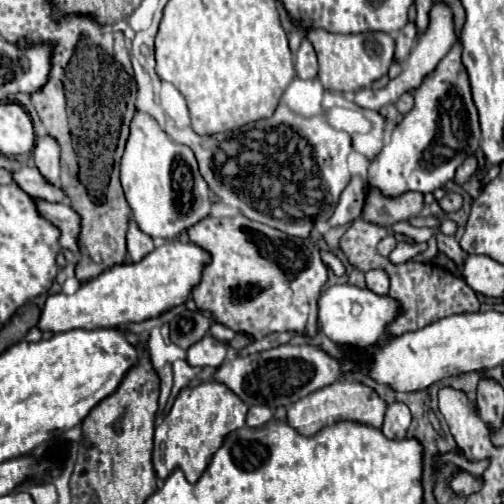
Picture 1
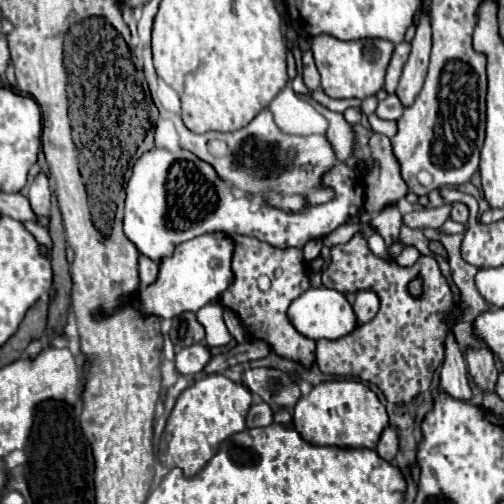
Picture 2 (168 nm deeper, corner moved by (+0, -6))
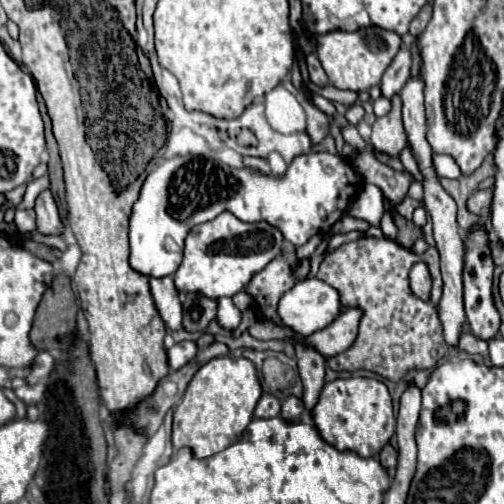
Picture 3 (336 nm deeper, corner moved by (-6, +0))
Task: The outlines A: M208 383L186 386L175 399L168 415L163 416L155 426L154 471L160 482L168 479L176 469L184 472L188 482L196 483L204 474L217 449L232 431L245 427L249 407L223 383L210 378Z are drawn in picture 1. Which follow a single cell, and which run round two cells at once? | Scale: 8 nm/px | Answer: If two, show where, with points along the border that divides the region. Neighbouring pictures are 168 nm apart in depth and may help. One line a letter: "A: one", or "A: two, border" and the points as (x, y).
A: one

